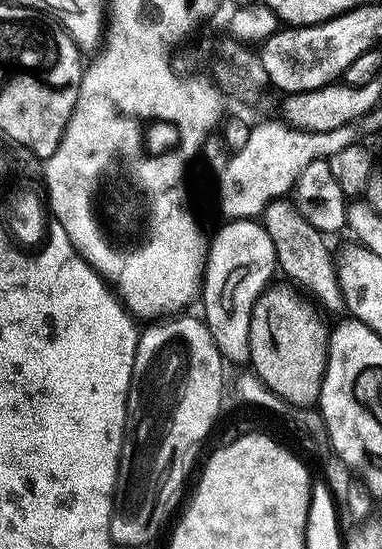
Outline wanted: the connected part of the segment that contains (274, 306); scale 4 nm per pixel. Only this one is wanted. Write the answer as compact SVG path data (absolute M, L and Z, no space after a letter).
M278 285L269 287L264 291L262 297L260 297L257 305L253 309L253 317L249 325L249 349L251 350L249 367L250 370L254 371L257 377L261 379L264 385L271 389L273 393L277 393L278 397L284 398L285 401L291 403L295 407L307 409L310 403L312 406L312 404L318 400L319 390L323 384L323 374L327 372L327 344L329 342L329 331L328 328L323 328L322 323L315 317L314 311L301 299L303 297L292 290L290 286L287 287L278 287Z

